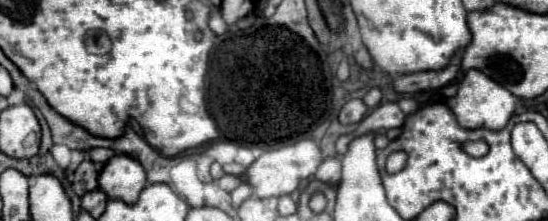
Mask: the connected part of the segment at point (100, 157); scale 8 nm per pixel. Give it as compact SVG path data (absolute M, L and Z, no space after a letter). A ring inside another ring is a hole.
M90 149L88 151L88 159L94 161L96 165L104 165L112 155L114 155L112 149Z

